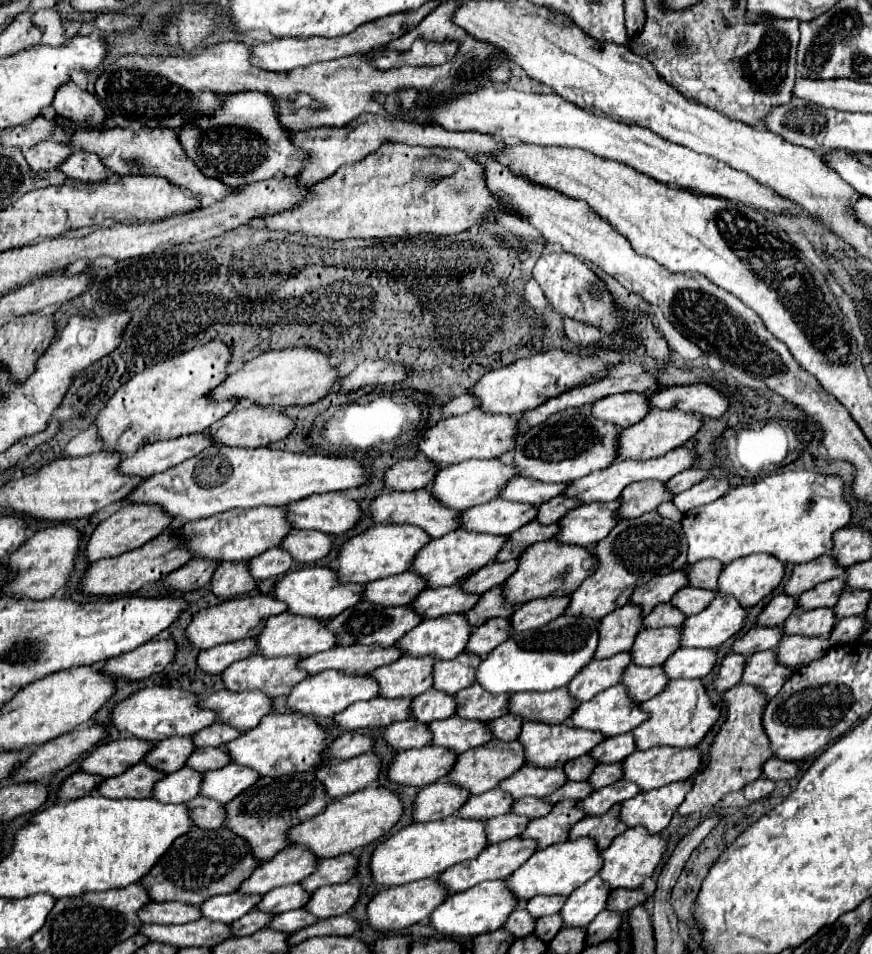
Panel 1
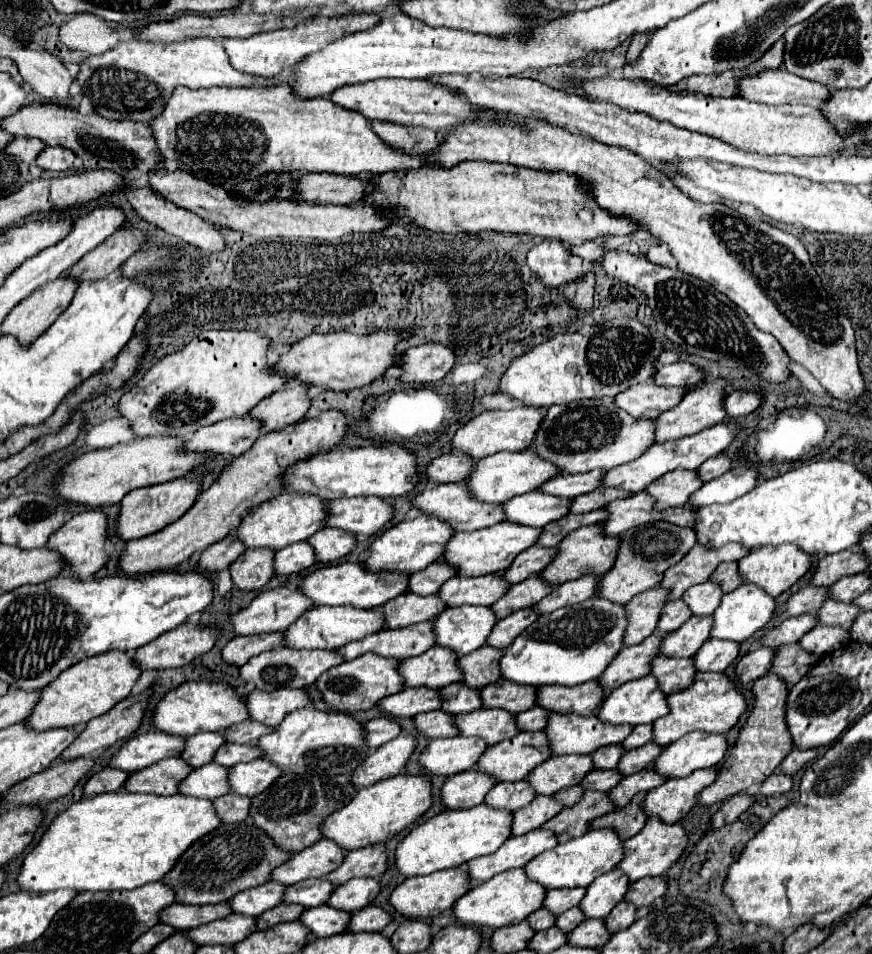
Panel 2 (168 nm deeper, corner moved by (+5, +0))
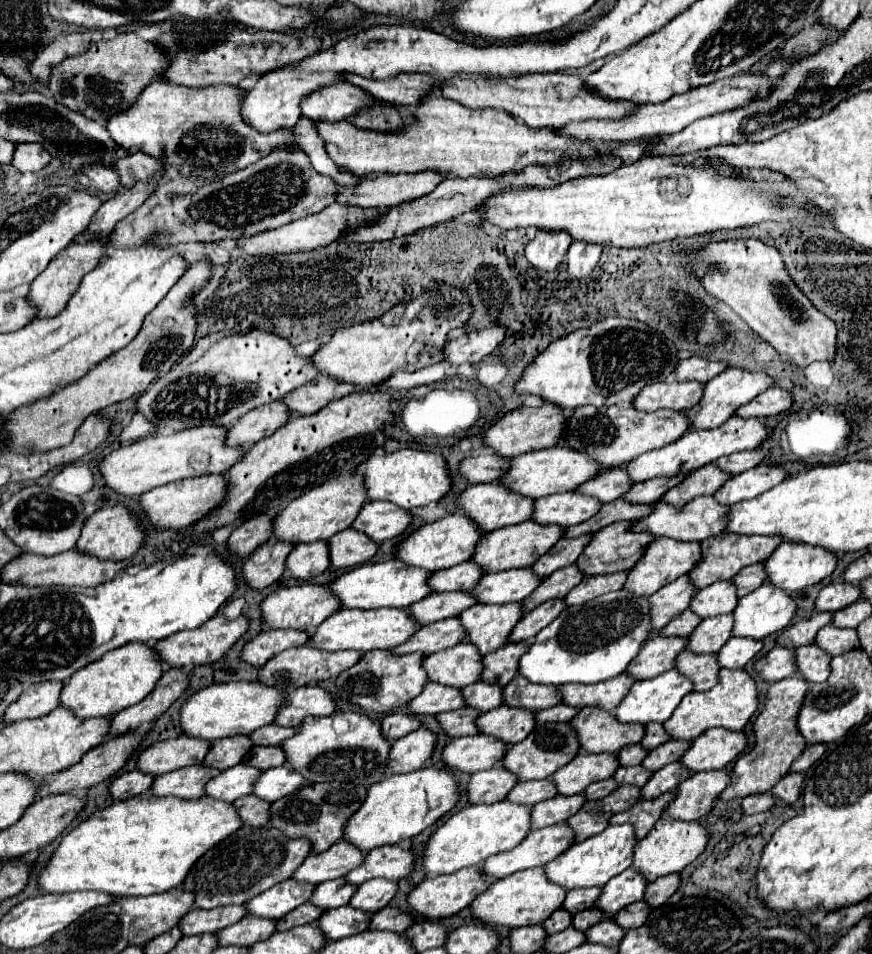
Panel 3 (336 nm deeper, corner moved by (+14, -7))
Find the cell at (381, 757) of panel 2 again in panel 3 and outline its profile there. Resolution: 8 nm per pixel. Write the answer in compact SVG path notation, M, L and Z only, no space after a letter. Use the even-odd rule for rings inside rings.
M416 729L410 735L392 743L386 771L390 773L412 773L424 765L430 757L436 737L428 729Z

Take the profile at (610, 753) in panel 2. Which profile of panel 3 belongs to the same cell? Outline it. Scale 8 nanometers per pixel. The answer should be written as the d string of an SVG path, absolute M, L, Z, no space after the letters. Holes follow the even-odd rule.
M628 745L624 749L620 749L616 753L616 761L618 765L622 767L628 767L628 765L636 765L638 761L642 761L642 755L646 753L646 749L642 745Z

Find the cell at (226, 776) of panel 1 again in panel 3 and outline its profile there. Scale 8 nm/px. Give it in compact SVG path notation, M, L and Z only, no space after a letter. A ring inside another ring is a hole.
M280 765L260 773L258 781L254 781L252 785L252 795L264 801L274 801L274 799L282 799L282 795L288 795L290 791L296 791L298 787L304 787L304 785L310 785L310 783L306 783L302 775L298 775L292 767Z

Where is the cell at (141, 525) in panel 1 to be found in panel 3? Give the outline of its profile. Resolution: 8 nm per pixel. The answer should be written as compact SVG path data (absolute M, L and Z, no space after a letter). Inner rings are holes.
M204 475L150 489L138 497L138 503L156 529L186 529L198 519L210 515L210 511L214 511L214 507L222 503L222 497L224 497L224 475Z

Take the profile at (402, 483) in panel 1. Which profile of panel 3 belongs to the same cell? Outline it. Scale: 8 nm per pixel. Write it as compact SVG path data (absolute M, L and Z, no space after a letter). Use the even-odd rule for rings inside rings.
M478 455L472 459L464 459L458 465L458 475L464 477L466 483L496 481L502 471L506 471L506 459L498 455Z

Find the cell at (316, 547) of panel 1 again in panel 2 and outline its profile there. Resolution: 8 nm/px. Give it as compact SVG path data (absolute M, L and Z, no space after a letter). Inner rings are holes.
M323 528L317 534L313 534L307 542L315 548L315 556L323 564L329 564L347 556L357 546L355 534L343 532L339 528Z

